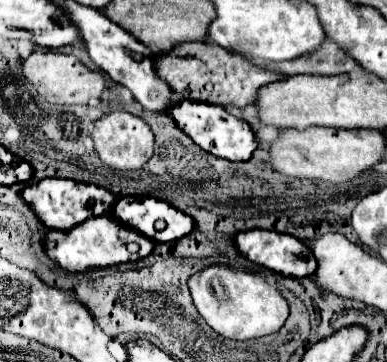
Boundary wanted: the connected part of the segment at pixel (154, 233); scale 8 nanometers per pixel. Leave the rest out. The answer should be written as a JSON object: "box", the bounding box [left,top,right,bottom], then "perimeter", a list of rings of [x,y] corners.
{"box":[111,196,195,242],"perimeter":[[[151,196],[119,198],[111,214],[125,226],[139,230],[155,242],[179,240],[195,228],[195,220],[191,216]]]}

